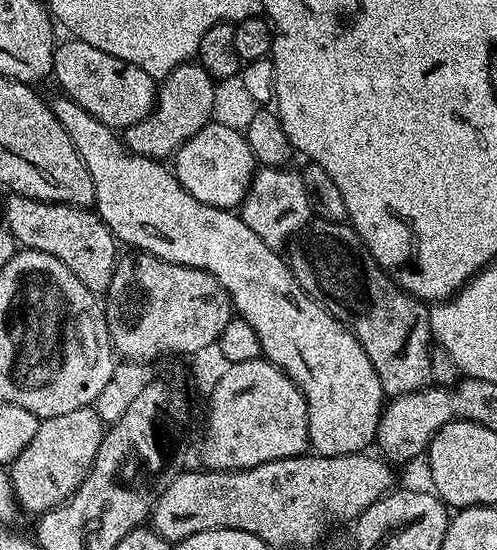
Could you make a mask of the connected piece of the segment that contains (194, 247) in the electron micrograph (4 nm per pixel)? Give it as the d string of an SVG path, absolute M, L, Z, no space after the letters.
M59 97L53 100L52 110L56 121L60 121L60 125L68 133L68 137L72 141L72 145L76 149L76 153L84 161L84 165L88 169L88 173L92 177L92 185L94 186L94 201L96 204L97 214L101 215L102 220L106 222L111 233L114 234L115 240L131 243L134 249L139 252L146 252L166 262L178 263L180 266L195 267L198 270L207 271L212 277L219 282L219 285L226 291L230 304L236 312L237 318L247 322L255 331L256 337L259 339L261 354L269 359L271 363L275 363L286 376L292 380L296 386L302 390L303 397L306 398L306 412L308 413L308 433L310 434L310 447L319 455L356 455L367 450L366 447L375 442L378 434L378 422L382 416L384 406L384 396L382 386L380 385L380 377L376 373L376 369L372 365L372 361L368 361L368 353L364 353L364 349L358 344L358 339L350 328L338 322L331 317L323 307L318 304L318 300L314 299L308 293L304 293L304 289L296 281L296 277L290 271L289 262L285 258L282 259L275 248L264 245L264 241L260 241L260 237L256 237L256 233L252 233L252 229L248 229L248 225L244 225L241 214L235 213L230 209L220 207L210 207L206 203L201 203L196 197L192 197L192 193L185 191L180 184L171 168L163 165L159 160L150 159L147 156L135 155L127 149L123 140L120 138L119 132L113 127L104 125L96 116L90 115L77 103L76 100L67 97Z

